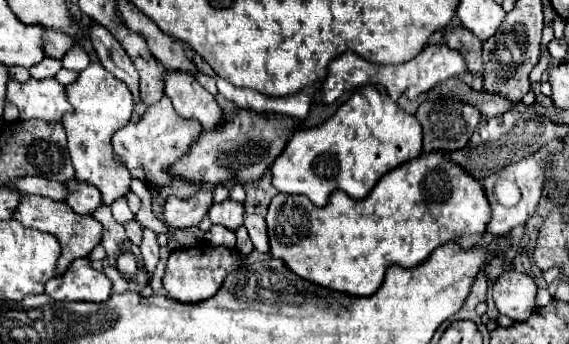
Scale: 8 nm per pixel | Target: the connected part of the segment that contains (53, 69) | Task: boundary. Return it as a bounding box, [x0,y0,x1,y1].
[29,58,61,80]

